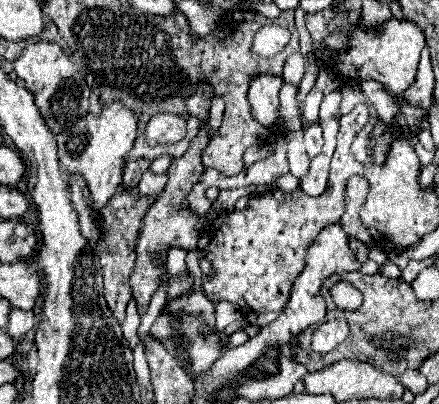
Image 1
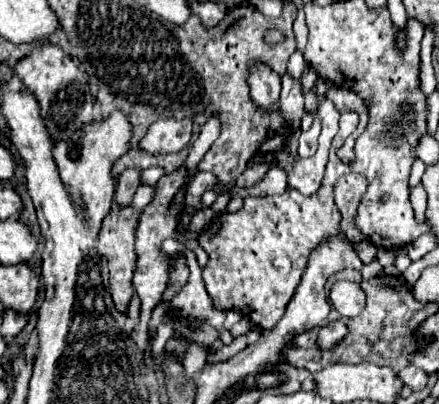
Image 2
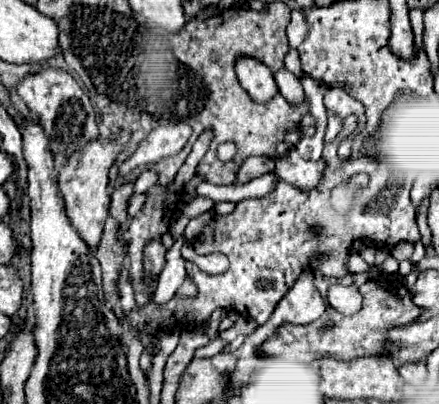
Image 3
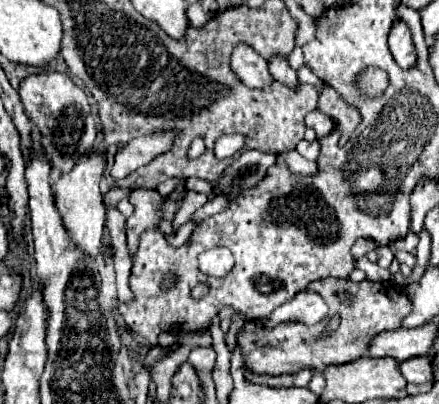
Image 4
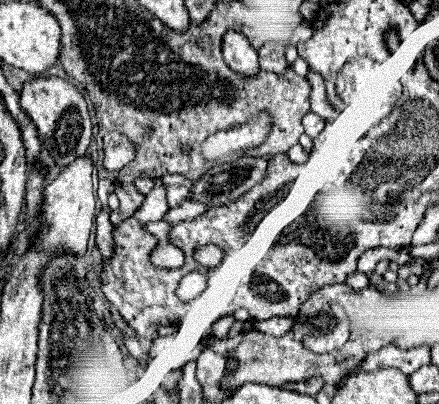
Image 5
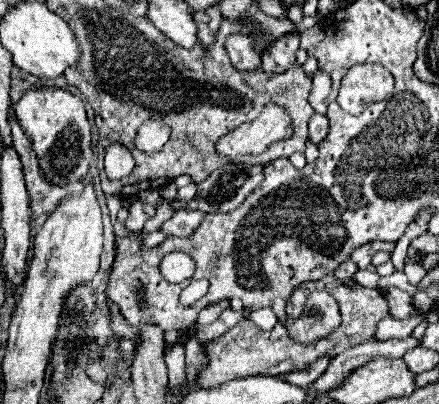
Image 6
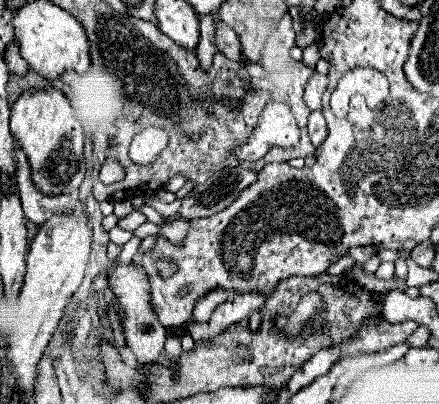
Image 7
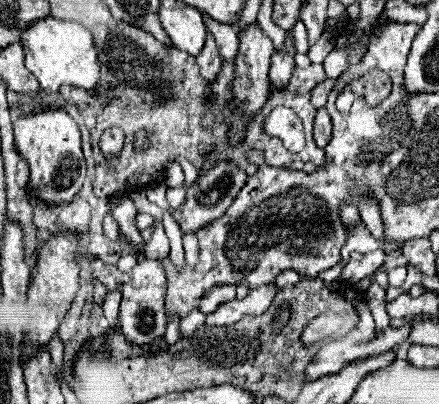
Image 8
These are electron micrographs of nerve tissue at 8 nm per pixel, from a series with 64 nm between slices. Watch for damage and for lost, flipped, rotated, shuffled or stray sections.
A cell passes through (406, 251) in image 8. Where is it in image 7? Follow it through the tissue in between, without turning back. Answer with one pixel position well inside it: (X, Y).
(424, 255)

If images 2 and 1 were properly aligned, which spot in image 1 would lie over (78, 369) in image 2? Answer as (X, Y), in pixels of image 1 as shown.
(78, 371)

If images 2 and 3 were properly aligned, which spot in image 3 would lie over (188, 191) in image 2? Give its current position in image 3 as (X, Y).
(189, 192)

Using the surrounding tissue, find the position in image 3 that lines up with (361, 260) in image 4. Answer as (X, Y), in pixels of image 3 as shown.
(360, 261)

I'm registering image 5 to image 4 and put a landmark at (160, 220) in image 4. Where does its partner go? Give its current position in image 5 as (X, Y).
(147, 212)

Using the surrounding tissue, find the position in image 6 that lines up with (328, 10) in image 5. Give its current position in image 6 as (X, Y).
(336, 14)

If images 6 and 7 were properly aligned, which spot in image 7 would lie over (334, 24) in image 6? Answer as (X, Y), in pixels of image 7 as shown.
(328, 21)

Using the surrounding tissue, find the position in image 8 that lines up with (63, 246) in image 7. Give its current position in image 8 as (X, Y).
(67, 247)

